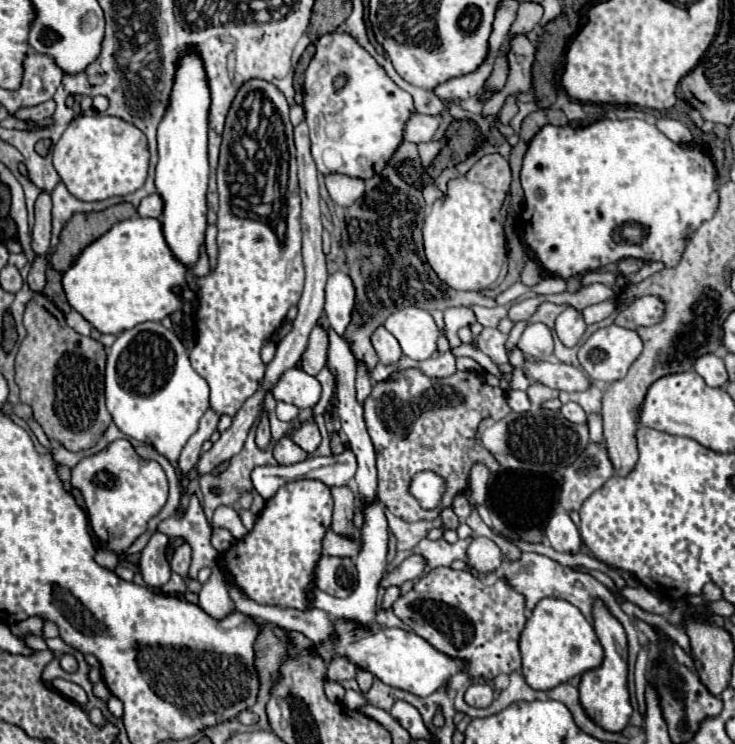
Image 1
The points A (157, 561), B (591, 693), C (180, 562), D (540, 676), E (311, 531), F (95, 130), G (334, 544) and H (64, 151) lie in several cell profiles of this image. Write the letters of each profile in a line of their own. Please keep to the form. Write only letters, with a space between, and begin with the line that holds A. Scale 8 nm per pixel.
A
B
C
D
E
F H
G

